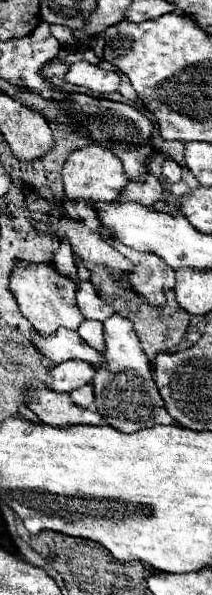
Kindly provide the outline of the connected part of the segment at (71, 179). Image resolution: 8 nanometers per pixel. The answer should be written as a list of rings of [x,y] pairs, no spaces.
[[[90,143],[84,149],[78,149],[70,153],[66,165],[64,165],[64,193],[68,199],[74,201],[114,201],[118,199],[120,191],[128,185],[128,177],[122,169],[122,161],[106,147],[98,143]]]

